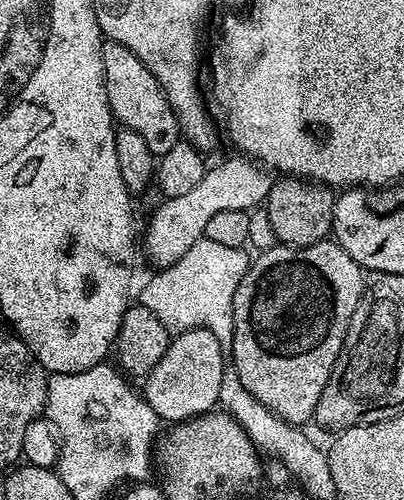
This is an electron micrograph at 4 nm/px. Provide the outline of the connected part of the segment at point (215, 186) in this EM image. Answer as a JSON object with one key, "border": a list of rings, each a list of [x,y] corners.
{"border":[[[237,155],[234,156],[230,160],[225,160],[221,165],[213,166],[212,164],[205,171],[203,179],[190,192],[183,193],[180,197],[161,201],[162,204],[156,209],[149,221],[145,239],[143,237],[144,250],[146,247],[150,257],[155,262],[161,263],[159,264],[160,266],[165,267],[177,261],[189,251],[195,242],[204,238],[207,223],[215,214],[225,210],[251,211],[253,207],[257,206],[258,208],[264,204],[266,197],[270,193],[270,189],[273,188],[275,182],[274,176],[252,159],[248,157],[241,158]]]}

